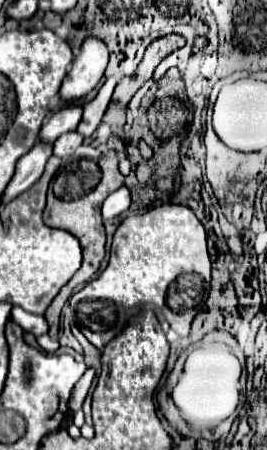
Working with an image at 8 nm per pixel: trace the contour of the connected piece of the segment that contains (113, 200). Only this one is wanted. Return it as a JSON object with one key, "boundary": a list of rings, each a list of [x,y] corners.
{"boundary":[[[122,186],[122,188],[118,188],[116,192],[112,192],[112,194],[104,200],[104,204],[102,204],[102,218],[104,218],[104,220],[116,218],[116,216],[120,216],[122,212],[126,212],[130,205],[130,190],[128,190],[126,186]]]}

